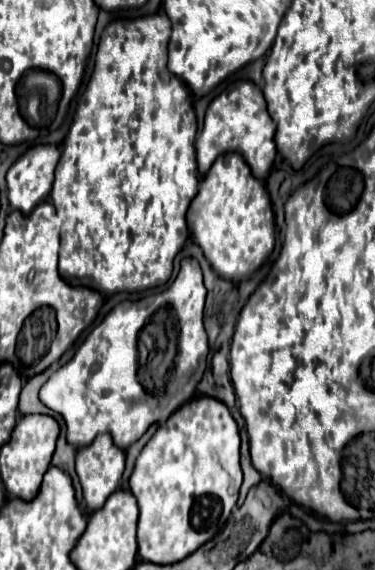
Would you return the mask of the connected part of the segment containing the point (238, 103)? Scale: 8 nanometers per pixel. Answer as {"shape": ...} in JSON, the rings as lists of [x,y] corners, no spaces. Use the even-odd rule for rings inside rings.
{"shape":[[[241,82],[237,88],[235,84],[227,90],[223,90],[207,108],[205,112],[205,124],[203,130],[195,142],[197,148],[197,164],[199,172],[205,174],[215,158],[223,152],[239,152],[255,178],[265,180],[271,164],[275,160],[277,148],[275,148],[275,124],[267,112],[267,102],[263,98],[263,92],[253,82]]]}

